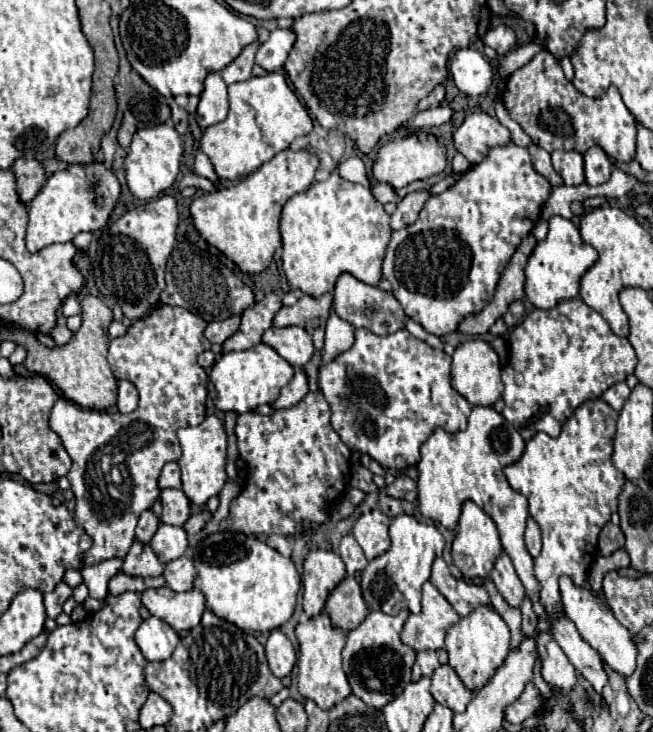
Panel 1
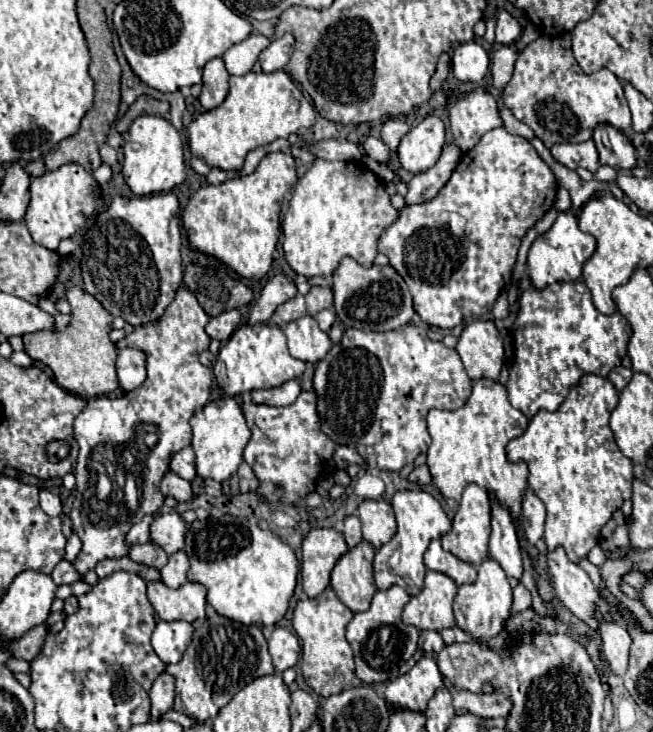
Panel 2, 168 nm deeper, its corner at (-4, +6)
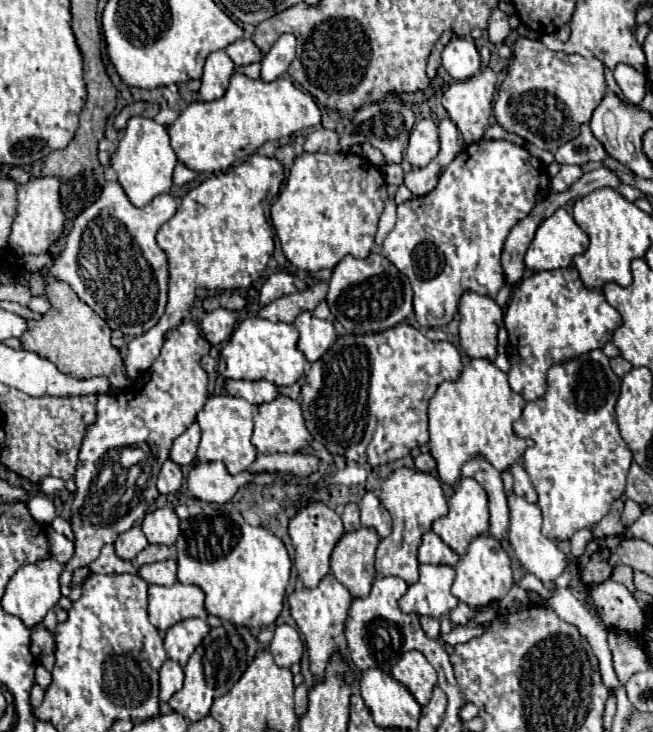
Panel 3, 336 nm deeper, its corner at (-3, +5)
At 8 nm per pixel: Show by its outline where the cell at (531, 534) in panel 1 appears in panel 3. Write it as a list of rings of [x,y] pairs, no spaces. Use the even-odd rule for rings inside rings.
[[[520,461],[510,467],[510,473],[512,473],[512,477],[514,477],[514,493],[520,495],[520,497],[524,497],[528,503],[536,503],[536,501],[538,501],[536,491],[534,491],[532,481],[530,481],[530,477],[528,477],[528,473],[524,471],[524,467],[522,467]]]

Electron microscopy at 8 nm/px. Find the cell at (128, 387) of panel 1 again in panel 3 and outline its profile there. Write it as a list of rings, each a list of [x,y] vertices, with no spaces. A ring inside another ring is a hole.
[[[252,155],[226,173],[212,175],[182,197],[176,215],[156,235],[158,247],[168,259],[168,305],[160,321],[126,347],[124,365],[130,379],[140,377],[158,357],[168,331],[178,327],[196,299],[196,289],[248,289],[260,279],[274,251],[274,231],[266,219],[264,201],[276,197],[284,181],[284,169],[274,157]]]

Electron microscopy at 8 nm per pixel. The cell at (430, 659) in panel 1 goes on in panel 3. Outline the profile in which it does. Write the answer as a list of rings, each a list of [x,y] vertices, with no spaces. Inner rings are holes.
[[[420,617],[420,623],[422,623],[422,629],[426,631],[428,637],[440,637],[440,619],[434,619],[434,617]]]

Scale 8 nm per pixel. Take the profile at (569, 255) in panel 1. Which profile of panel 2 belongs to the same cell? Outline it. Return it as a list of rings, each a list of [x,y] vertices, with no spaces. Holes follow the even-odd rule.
[[[561,212],[557,216],[557,220],[553,222],[553,226],[543,236],[539,236],[529,250],[527,268],[529,268],[529,278],[531,278],[533,286],[543,290],[543,286],[551,286],[551,282],[575,282],[575,280],[579,280],[583,264],[595,252],[595,244],[597,242],[591,234],[585,234],[579,230],[577,218],[571,212]]]

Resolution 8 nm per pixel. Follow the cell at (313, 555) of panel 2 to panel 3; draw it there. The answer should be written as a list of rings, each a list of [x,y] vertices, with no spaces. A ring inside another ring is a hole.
[[[322,501],[306,503],[290,519],[288,535],[292,539],[294,565],[296,565],[296,571],[298,571],[300,581],[306,587],[316,587],[320,583],[320,579],[330,571],[330,553],[332,553],[334,545],[340,541],[340,537],[344,535],[344,527],[342,527],[340,515],[334,509],[330,509],[328,505],[324,505]]]

